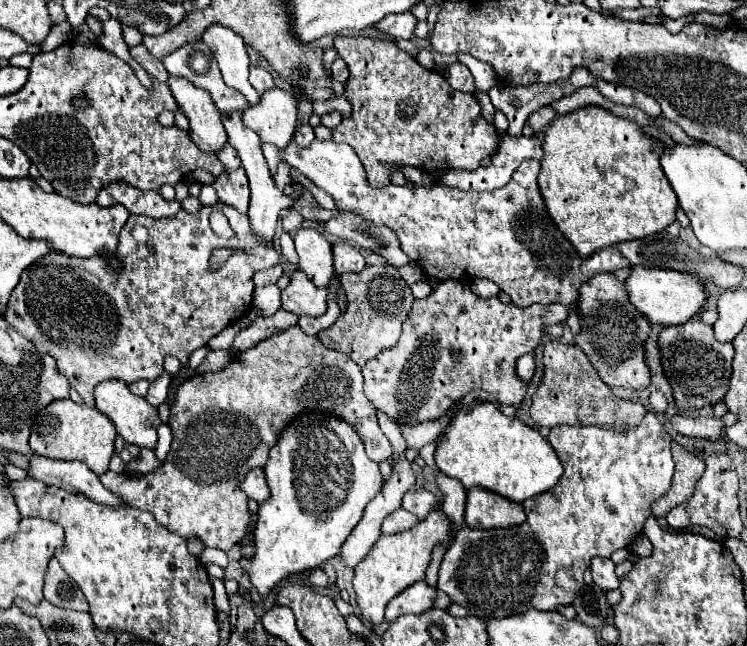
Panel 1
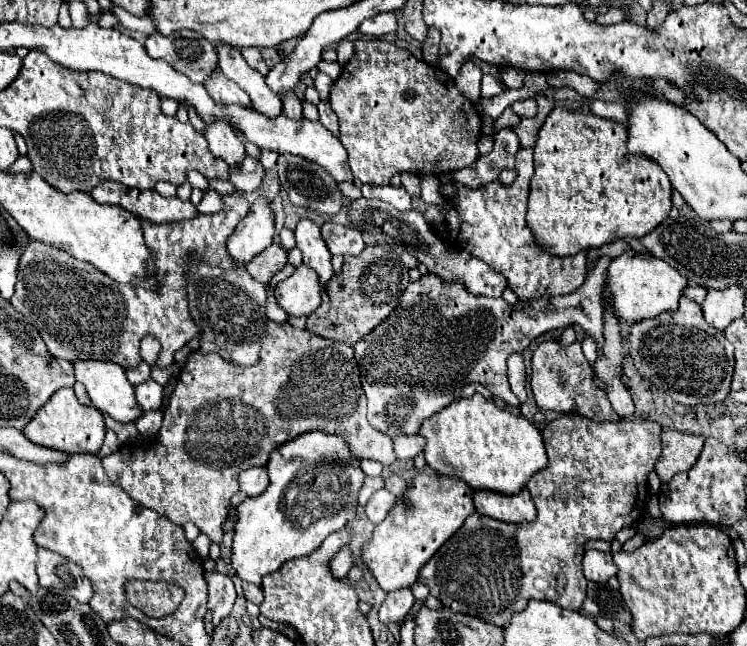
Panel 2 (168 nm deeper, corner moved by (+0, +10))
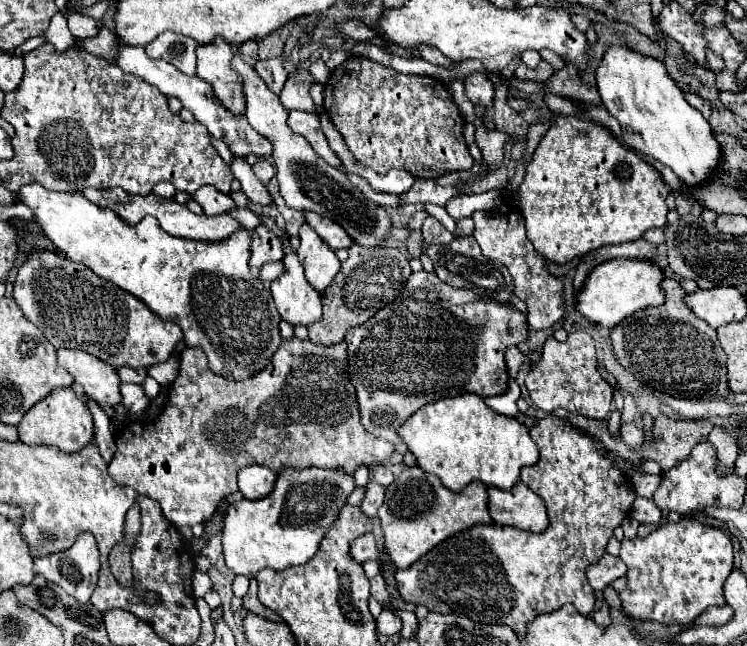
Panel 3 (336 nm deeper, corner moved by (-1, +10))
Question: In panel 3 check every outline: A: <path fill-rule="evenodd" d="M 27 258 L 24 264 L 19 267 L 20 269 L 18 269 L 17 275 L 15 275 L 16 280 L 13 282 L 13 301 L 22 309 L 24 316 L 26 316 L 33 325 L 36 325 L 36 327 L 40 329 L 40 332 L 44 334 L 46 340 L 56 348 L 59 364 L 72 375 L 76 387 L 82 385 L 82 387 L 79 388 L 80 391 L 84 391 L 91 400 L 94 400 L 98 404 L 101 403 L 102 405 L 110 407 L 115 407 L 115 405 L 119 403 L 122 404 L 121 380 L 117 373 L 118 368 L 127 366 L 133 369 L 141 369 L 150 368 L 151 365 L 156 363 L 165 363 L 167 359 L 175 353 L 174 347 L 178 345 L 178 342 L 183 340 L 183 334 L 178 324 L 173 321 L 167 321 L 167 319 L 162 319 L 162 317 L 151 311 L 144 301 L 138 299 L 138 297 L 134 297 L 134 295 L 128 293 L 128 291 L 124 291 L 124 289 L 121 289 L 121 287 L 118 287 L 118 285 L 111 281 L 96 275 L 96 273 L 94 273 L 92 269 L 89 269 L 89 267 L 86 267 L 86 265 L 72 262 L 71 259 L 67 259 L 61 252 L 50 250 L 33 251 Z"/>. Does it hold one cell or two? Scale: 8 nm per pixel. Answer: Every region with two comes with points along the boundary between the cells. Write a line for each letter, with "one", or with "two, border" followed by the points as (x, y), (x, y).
A: two, border (56, 349), (75, 347), (96, 355), (116, 369)

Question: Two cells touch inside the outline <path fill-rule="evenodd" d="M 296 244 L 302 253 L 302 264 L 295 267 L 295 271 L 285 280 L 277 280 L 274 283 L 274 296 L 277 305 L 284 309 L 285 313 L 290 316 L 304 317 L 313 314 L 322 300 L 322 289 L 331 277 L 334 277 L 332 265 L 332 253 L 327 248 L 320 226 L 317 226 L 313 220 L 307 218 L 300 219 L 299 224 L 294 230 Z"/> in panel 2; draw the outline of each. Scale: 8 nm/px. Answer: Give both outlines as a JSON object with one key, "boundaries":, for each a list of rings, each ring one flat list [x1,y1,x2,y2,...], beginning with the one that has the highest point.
{"boundaries":[[[300,219,294,230,296,244,302,253,302,264,317,273,319,283,325,286,334,277,332,253,327,248,320,226,313,220]],[[301,264,295,267,290,277,275,282,275,300,287,315,307,318,319,308,323,286,317,273,309,266]]]}

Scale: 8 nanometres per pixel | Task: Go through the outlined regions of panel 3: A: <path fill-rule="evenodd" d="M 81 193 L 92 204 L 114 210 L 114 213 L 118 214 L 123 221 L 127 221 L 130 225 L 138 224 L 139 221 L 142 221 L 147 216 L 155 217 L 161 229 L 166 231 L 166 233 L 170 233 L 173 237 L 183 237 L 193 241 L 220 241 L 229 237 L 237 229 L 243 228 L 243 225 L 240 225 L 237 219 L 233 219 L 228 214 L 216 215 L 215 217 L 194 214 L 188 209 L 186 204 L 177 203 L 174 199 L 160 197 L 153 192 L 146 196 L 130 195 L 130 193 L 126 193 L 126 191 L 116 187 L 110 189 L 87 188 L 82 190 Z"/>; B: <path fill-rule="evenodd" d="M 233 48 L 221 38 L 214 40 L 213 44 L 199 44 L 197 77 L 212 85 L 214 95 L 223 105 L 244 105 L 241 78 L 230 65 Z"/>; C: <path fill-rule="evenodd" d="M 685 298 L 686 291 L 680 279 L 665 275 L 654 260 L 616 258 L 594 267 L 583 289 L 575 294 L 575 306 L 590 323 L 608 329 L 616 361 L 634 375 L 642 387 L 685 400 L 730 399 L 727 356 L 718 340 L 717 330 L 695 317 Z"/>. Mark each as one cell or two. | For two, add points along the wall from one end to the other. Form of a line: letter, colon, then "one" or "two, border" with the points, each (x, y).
A: one
B: one
C: two, border (666, 275), (661, 283), (661, 288), (665, 292), (663, 303), (634, 311), (609, 331)

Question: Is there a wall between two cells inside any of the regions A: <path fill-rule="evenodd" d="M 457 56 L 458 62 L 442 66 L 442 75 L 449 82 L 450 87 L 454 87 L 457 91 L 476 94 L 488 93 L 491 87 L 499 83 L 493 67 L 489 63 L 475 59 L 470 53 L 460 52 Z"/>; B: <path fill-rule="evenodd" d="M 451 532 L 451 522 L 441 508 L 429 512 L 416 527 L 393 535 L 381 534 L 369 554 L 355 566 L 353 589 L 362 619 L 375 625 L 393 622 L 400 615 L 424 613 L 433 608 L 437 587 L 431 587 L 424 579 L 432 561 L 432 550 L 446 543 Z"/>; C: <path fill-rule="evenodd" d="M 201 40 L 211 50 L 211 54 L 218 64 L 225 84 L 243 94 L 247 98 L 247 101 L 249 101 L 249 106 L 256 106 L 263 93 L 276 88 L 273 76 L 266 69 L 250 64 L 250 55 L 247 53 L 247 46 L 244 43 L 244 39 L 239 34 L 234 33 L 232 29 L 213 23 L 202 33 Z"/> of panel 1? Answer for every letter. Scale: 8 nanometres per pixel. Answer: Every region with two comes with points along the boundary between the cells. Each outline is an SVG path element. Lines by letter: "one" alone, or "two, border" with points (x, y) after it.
A: two, border (458, 62), (460, 61), (472, 76), (474, 92)
B: two, border (423, 579), (416, 580), (407, 586), (384, 608), (384, 619), (386, 622)
C: two, border (251, 65), (247, 79), (259, 96)

